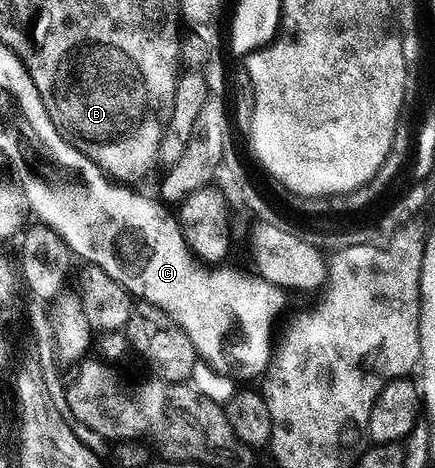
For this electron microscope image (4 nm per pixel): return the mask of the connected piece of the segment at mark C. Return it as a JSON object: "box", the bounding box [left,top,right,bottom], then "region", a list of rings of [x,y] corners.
{"box":[30,182,275,377],"region":[[[111,182],[108,186],[108,192],[84,192],[84,196],[76,196],[76,204],[36,204],[30,210],[31,215],[35,217],[41,224],[45,224],[50,230],[54,230],[64,241],[73,257],[84,259],[88,264],[96,264],[102,270],[106,270],[106,274],[110,274],[110,278],[114,278],[114,282],[118,282],[125,290],[129,292],[137,301],[158,306],[162,310],[166,310],[166,314],[170,314],[170,318],[174,318],[174,322],[178,322],[178,326],[182,326],[182,330],[189,336],[190,342],[196,347],[196,355],[201,361],[204,360],[216,372],[229,372],[232,376],[257,376],[263,377],[267,373],[270,365],[274,360],[274,344],[272,348],[272,332],[270,330],[270,318],[272,316],[272,302],[275,293],[265,281],[258,281],[243,276],[236,268],[228,268],[229,266],[209,266],[193,256],[192,251],[188,248],[188,243],[184,241],[184,235],[180,233],[180,226],[175,215],[168,216],[168,212],[163,203],[151,200],[148,196],[139,196],[136,190],[125,186],[119,182]]]}

